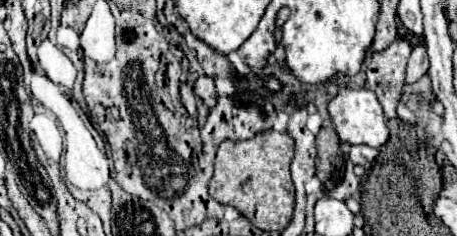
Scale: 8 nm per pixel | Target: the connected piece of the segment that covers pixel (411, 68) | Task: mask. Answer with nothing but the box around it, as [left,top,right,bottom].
[407,43,429,83]

